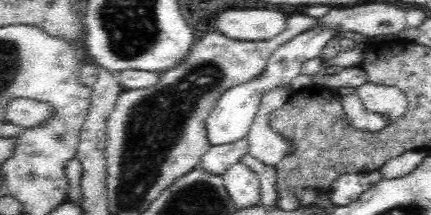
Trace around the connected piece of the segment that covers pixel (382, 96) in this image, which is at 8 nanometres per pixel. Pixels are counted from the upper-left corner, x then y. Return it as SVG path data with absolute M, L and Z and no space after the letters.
M365 82L357 87L357 93L362 99L365 110L372 114L379 114L385 119L385 124L393 124L403 117L408 108L405 93L393 85L381 85Z

